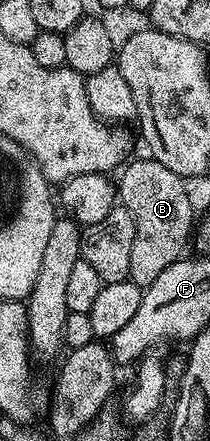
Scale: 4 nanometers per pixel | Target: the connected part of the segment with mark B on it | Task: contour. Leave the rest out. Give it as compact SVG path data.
M151 156L143 157L137 162L129 161L119 171L118 202L134 220L134 244L130 248L128 277L134 284L147 288L158 280L159 274L170 268L170 264L180 261L187 251L184 249L190 246L194 234L194 218L192 222L189 183L180 175L170 172L166 164L158 164Z

